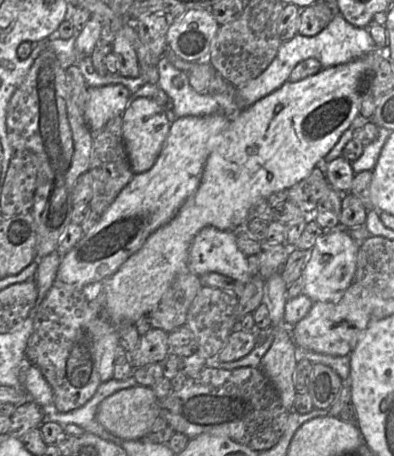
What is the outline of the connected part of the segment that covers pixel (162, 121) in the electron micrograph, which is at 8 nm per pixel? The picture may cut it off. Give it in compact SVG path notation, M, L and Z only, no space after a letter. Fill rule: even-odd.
M132 98L122 116L122 138L134 174L144 173L155 164L167 138L171 123L163 107L151 98Z

